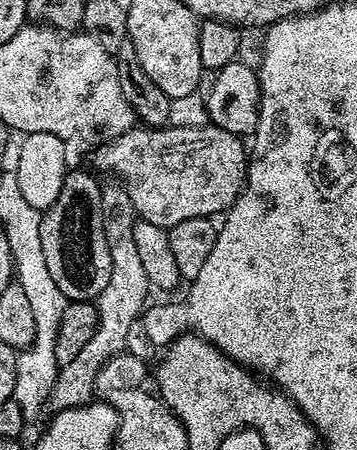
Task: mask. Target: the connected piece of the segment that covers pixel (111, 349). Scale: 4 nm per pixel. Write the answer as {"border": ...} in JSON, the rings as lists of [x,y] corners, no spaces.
{"border":[[[121,184],[114,185],[104,185],[101,189],[101,216],[105,244],[109,248],[111,271],[109,284],[105,284],[97,299],[99,323],[93,336],[85,344],[85,348],[81,348],[79,355],[69,364],[58,367],[56,382],[52,386],[49,399],[50,405],[55,405],[55,408],[81,406],[84,402],[92,401],[99,369],[126,347],[128,339],[133,334],[131,325],[134,322],[136,325],[141,311],[149,302],[147,299],[149,283],[145,276],[145,268],[141,265],[137,244],[133,240],[133,228],[137,221],[133,200],[129,200],[129,192],[125,187]]]}

